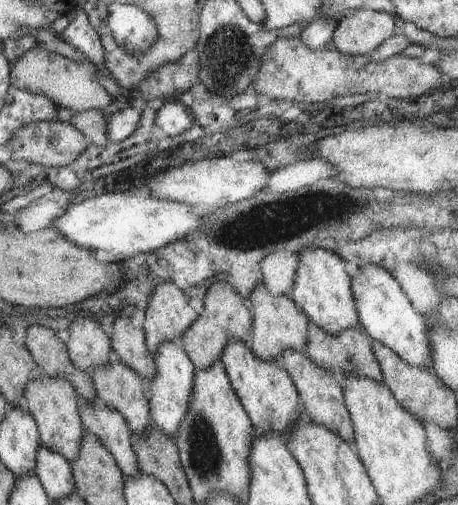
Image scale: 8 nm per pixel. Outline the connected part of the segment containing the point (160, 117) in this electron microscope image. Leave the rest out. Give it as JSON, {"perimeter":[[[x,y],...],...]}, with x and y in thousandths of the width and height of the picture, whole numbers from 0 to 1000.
{"perimeter":[[[386,196],[360,200],[343,216],[338,244],[365,269],[380,273],[389,265],[413,261],[428,232],[426,218],[417,218]]]}

